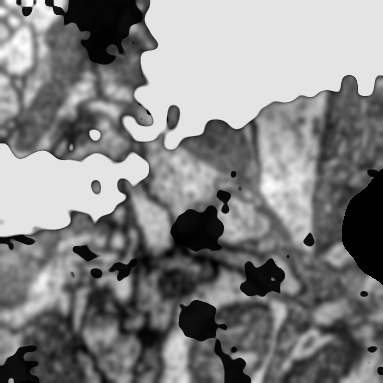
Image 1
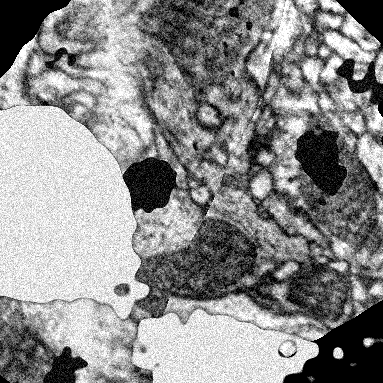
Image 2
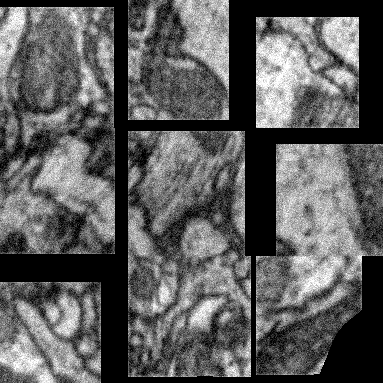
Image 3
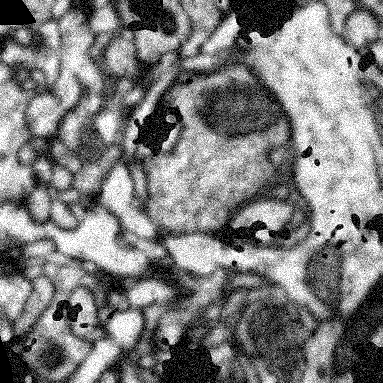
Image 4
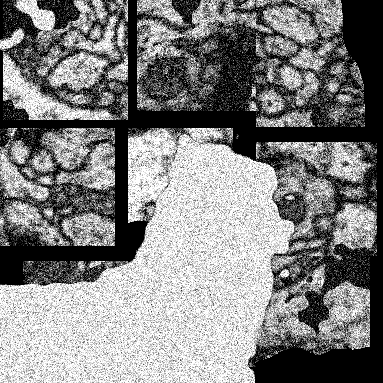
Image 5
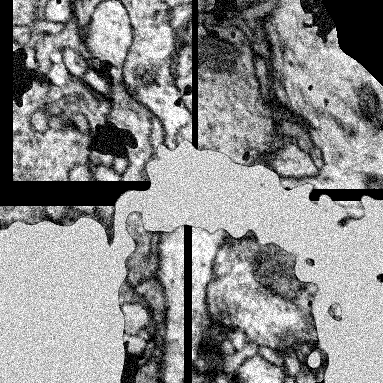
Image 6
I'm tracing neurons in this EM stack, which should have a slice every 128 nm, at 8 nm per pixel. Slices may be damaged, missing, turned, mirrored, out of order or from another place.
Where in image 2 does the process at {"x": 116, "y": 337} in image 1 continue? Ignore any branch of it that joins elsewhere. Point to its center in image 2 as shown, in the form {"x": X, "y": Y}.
{"x": 54, "y": 83}

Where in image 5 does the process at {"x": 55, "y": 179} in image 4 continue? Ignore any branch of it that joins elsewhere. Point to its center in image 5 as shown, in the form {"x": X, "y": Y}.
{"x": 42, "y": 165}

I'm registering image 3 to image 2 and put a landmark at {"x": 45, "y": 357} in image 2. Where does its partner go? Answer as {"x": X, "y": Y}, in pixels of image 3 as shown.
{"x": 352, "y": 198}

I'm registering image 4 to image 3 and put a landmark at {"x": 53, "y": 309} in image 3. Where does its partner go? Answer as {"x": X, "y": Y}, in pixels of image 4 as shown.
{"x": 121, "y": 328}

